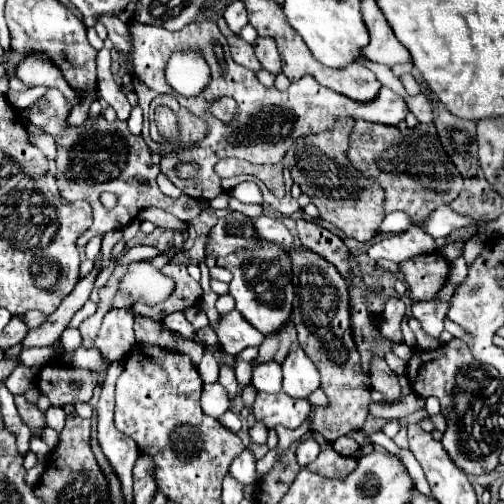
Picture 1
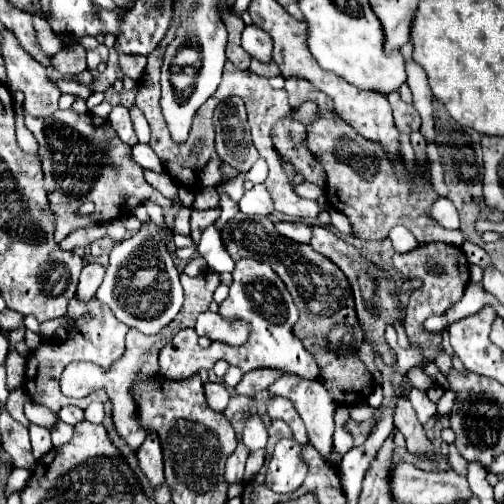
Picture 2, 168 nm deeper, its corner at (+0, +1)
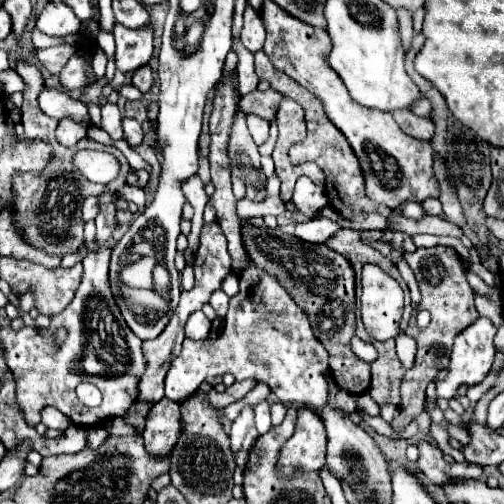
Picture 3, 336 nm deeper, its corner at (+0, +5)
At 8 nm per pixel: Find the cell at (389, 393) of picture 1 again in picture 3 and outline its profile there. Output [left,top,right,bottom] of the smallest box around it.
[416,442,482,486]

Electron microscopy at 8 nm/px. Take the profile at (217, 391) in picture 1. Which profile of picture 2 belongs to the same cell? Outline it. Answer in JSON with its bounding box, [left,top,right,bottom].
[204,382,230,412]

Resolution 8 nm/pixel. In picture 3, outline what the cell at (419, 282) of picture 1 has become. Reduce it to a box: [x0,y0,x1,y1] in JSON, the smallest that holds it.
[392,246,478,428]

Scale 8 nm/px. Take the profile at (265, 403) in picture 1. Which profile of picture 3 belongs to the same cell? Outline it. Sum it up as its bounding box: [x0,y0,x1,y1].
[278,410,326,476]

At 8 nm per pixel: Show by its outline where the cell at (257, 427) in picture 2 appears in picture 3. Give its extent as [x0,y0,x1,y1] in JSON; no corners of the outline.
[256,402,270,434]

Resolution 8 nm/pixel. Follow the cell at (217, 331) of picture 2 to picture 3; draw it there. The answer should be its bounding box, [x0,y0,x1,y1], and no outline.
[186,310,210,340]

